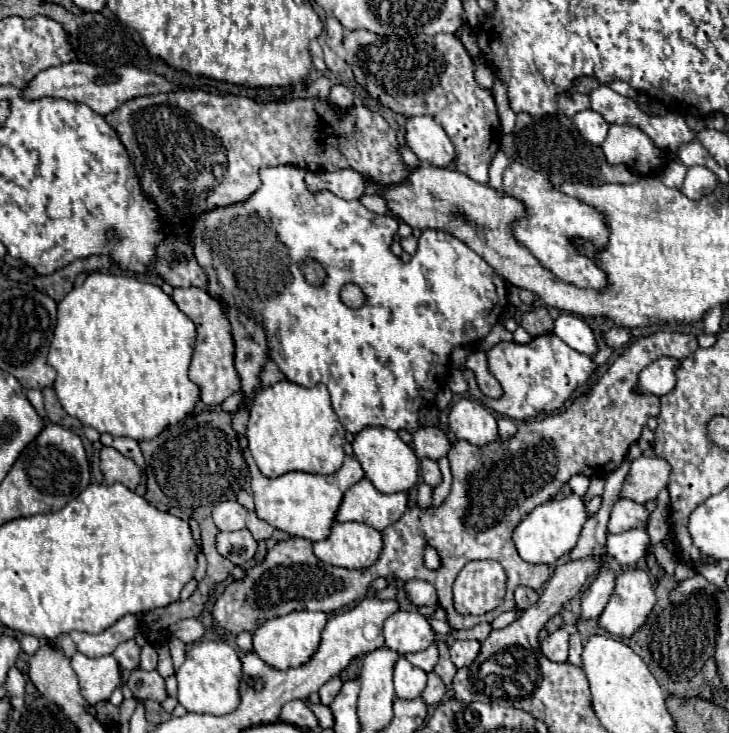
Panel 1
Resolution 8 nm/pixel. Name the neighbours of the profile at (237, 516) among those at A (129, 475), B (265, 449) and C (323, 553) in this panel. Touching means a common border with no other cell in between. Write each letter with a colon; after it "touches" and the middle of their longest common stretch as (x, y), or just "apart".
A: apart
B: apart
C: apart

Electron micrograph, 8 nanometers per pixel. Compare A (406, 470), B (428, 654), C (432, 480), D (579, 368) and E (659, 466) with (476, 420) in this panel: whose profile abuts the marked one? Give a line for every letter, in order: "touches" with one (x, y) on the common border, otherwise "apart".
A: apart
B: apart
C: apart
D: touches (482, 403)
E: apart

